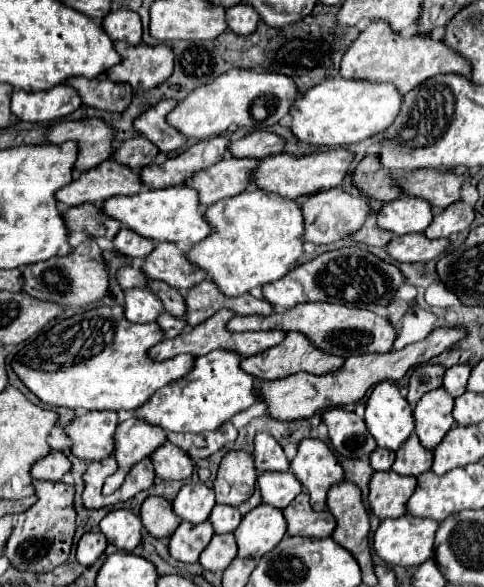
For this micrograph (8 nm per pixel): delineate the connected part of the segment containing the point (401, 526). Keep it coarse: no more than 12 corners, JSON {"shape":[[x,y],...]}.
{"shape":[[387,518],[375,550],[399,566],[421,566],[435,556],[431,518]]}

